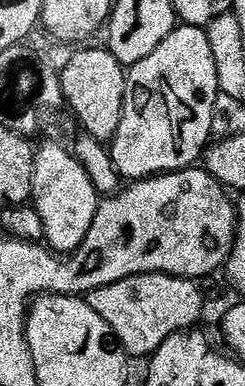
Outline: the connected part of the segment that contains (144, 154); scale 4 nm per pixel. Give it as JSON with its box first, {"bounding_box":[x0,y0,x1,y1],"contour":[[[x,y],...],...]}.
{"bounding_box":[109,26,218,181],"contour":[[[176,26],[175,31],[169,33],[169,37],[165,37],[165,41],[161,41],[161,45],[157,45],[157,49],[153,49],[153,53],[149,53],[149,57],[145,57],[145,61],[137,61],[137,65],[133,65],[127,71],[127,88],[125,89],[125,105],[121,113],[121,125],[109,144],[111,160],[120,176],[127,181],[150,179],[152,175],[164,175],[170,171],[184,171],[187,167],[196,166],[204,158],[205,152],[213,139],[211,134],[213,129],[213,105],[216,103],[218,96],[217,65],[213,65],[213,49],[209,49],[209,37],[206,30],[202,27]]]}

